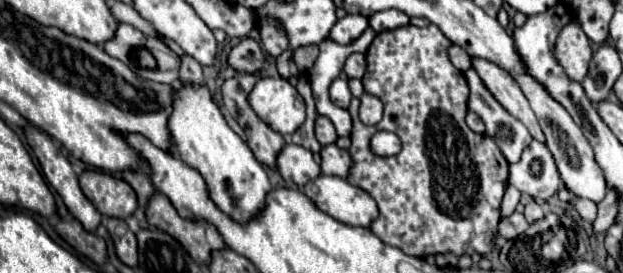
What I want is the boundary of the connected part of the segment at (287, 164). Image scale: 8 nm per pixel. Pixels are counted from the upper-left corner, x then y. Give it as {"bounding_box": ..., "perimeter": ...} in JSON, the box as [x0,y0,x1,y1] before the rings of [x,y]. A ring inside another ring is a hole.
{"bounding_box":[277,143,321,187],"perimeter":[[[285,143],[277,155],[277,171],[287,183],[303,187],[307,181],[321,173],[319,165],[313,159],[313,153],[301,145]]]}

